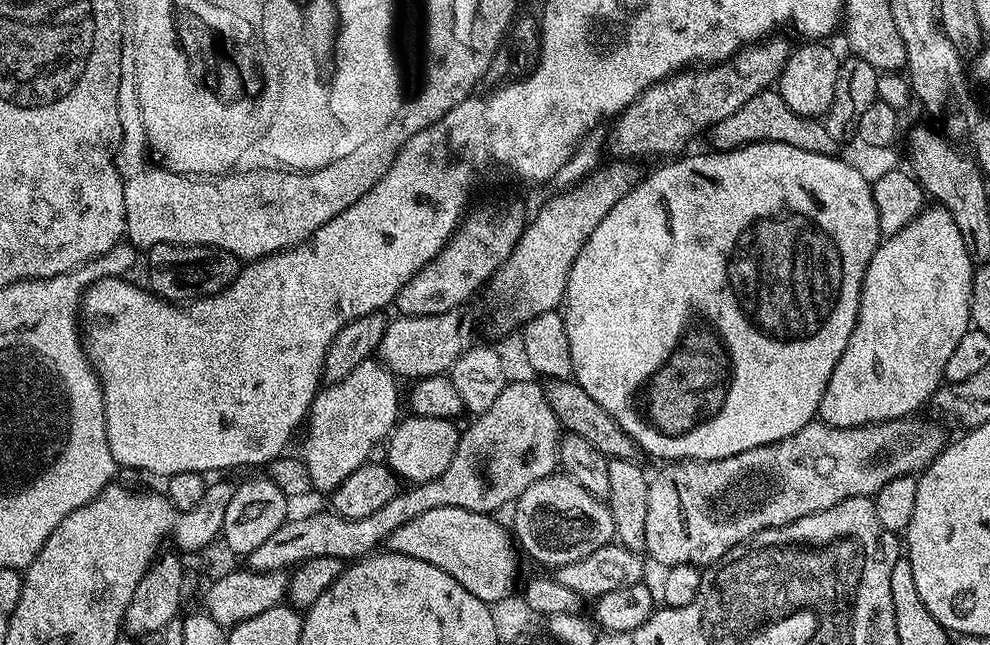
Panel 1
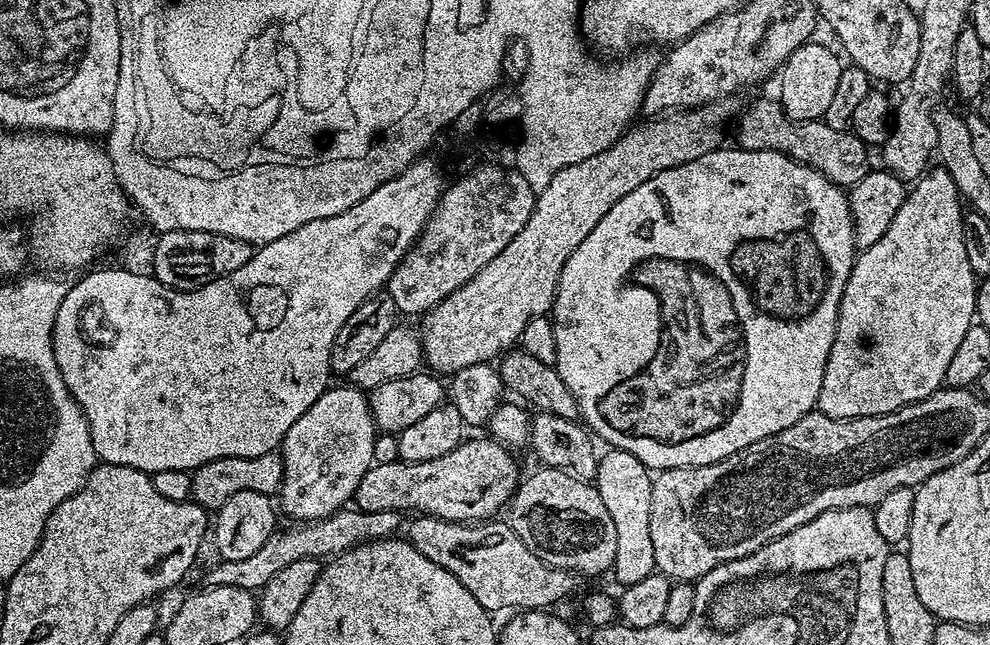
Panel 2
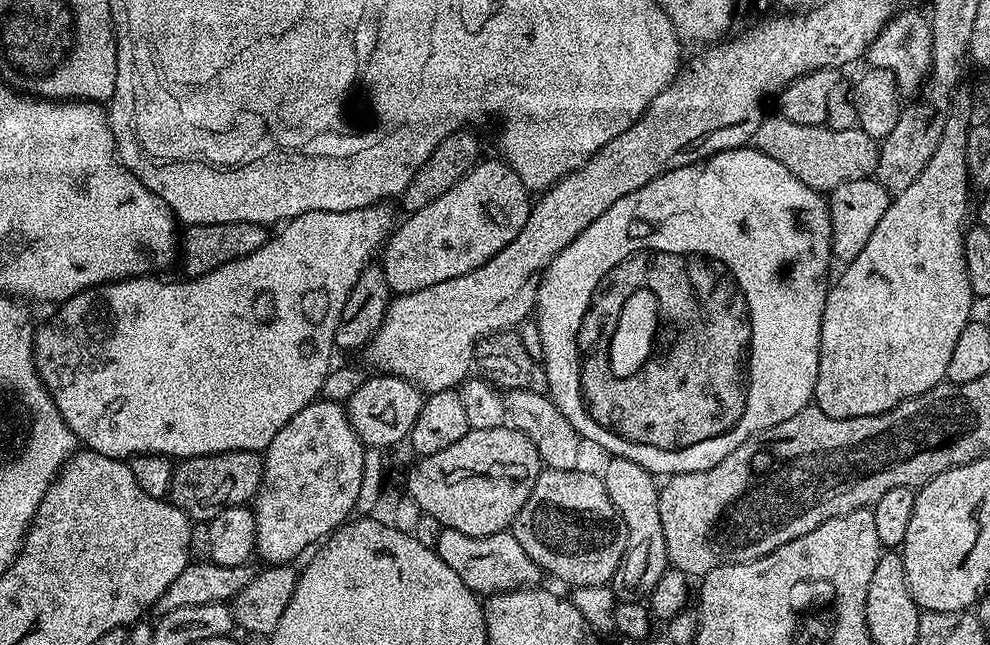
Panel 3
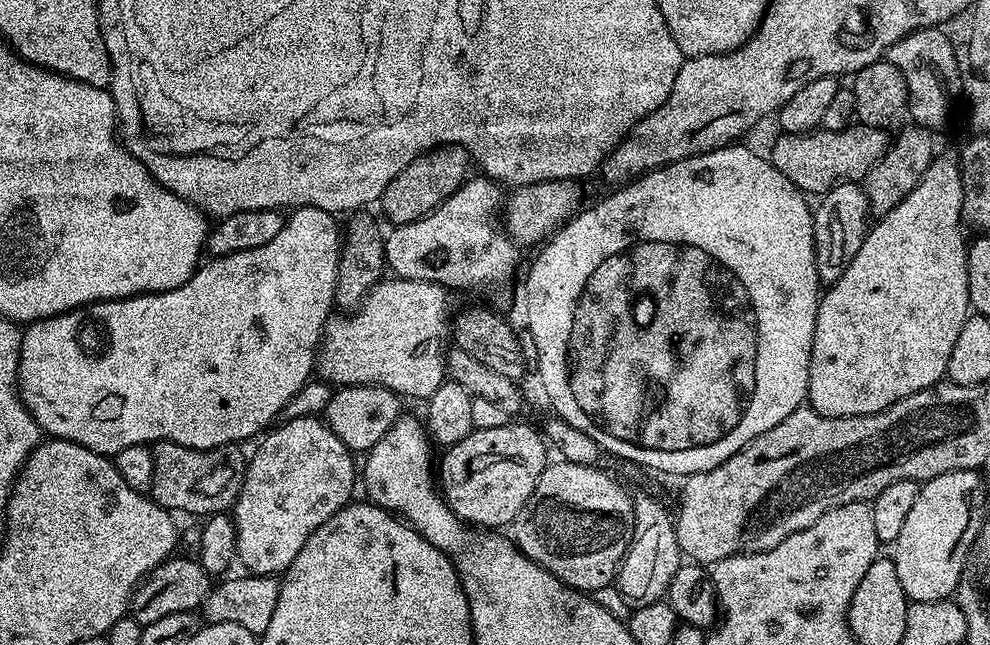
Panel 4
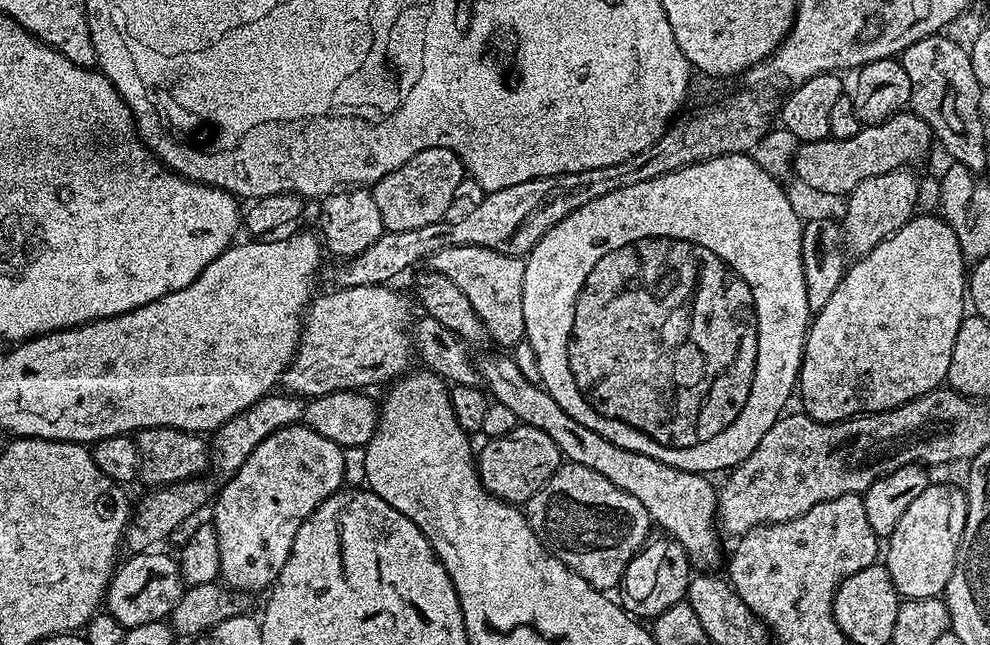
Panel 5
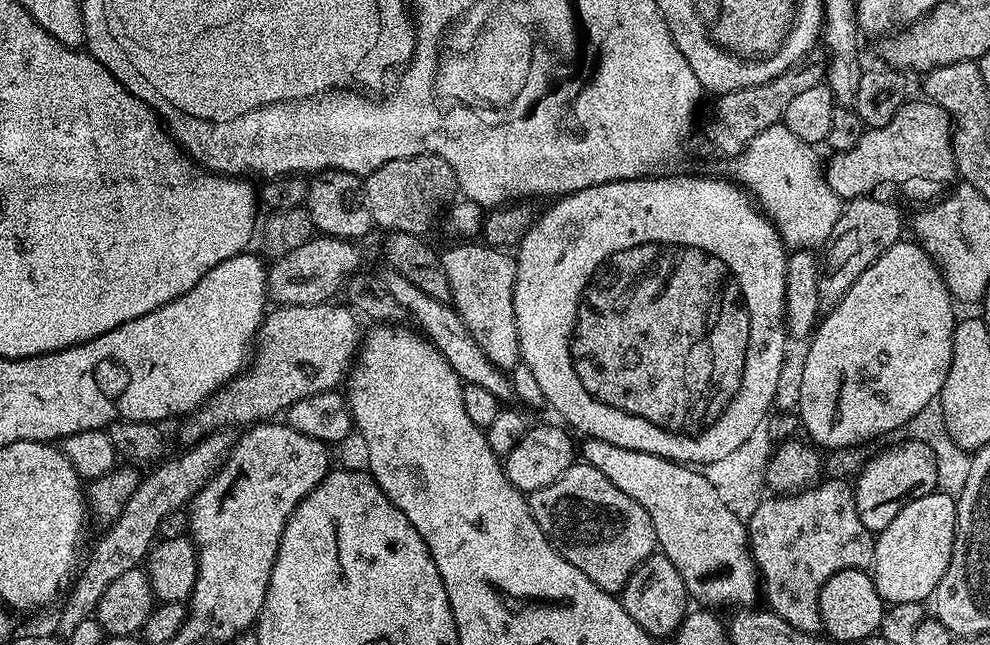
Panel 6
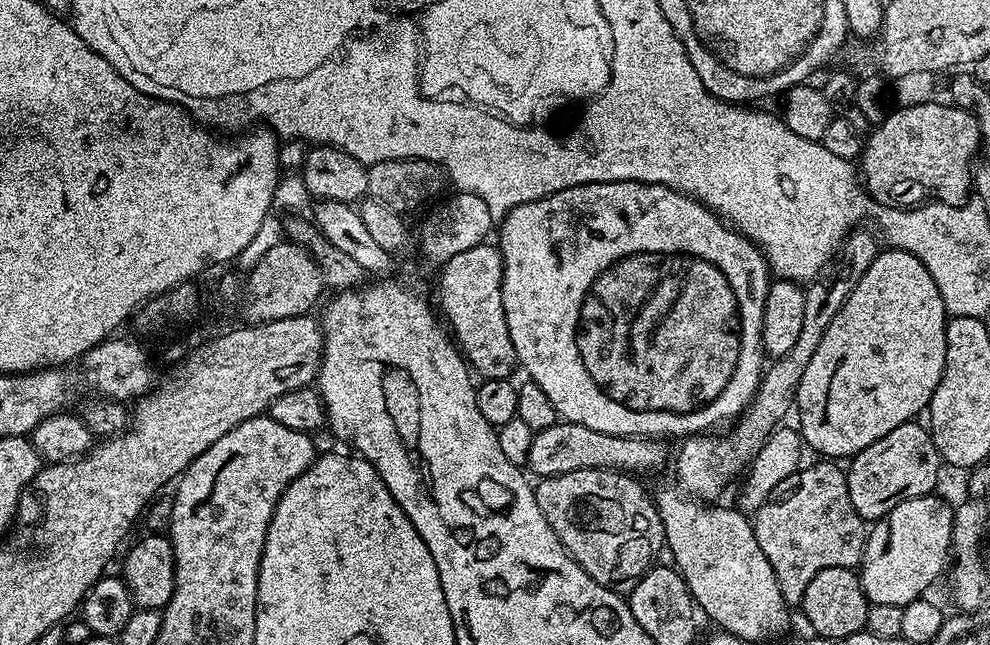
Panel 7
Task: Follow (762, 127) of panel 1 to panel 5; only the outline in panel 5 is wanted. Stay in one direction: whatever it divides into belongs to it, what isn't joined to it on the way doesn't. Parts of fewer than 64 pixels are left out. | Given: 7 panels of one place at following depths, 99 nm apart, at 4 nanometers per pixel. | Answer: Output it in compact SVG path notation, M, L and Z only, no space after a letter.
M905 110L903 112L896 112L888 120L882 121L881 124L870 124L864 127L861 127L860 132L854 138L842 138L841 140L833 140L831 138L827 140L819 140L818 142L810 142L809 144L801 143L797 147L796 155L793 156L792 162L790 165L791 171L794 173L796 171L796 176L805 184L808 188L813 188L816 192L825 192L828 196L840 196L840 198L847 197L848 193L854 190L854 186L858 186L858 182L862 182L866 178L871 176L877 176L878 174L886 174L887 172L894 172L900 169L903 169L905 166L916 166L919 160L924 160L928 156L928 151L931 150L933 144L934 148L934 137L932 134L932 128L922 119L921 116L917 116L915 112L911 110Z

